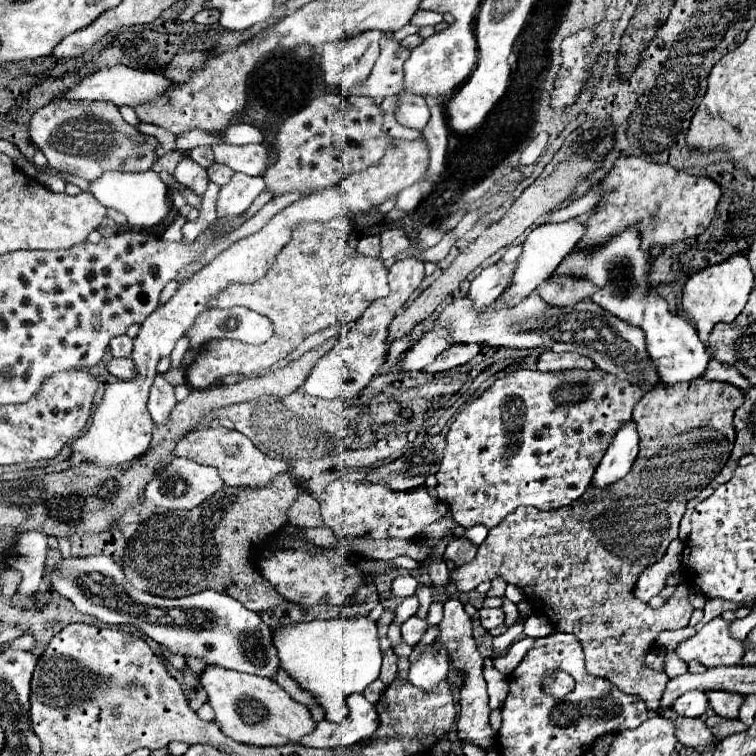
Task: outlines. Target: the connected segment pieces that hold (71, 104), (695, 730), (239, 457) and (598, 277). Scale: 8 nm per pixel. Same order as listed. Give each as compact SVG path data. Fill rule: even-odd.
M63 98L51 100L47 106L37 110L29 122L29 138L45 154L49 166L81 176L89 182L97 180L107 170L143 172L153 166L153 154L159 146L157 138L149 136L143 146L135 146L129 140L129 134L133 134L133 130L135 128L121 118L115 104Z
M665 708L663 718L673 720L675 724L675 736L681 744L703 752L707 746L715 746L717 738L711 734L707 724L701 718L685 718L673 714L673 708Z
M223 426L197 428L197 430L187 432L187 436L183 436L177 442L175 456L191 458L197 464L217 468L221 480L227 486L255 486L255 488L263 488L265 484L269 484L273 480L273 476L289 472L289 464L263 454L259 448L253 446L253 442L245 434L241 434L237 430L227 430Z
M633 226L627 228L625 232L619 232L617 236L611 236L603 246L591 250L575 248L551 272L551 278L573 276L573 278L585 278L595 286L599 286L599 290L591 296L591 300L601 308L611 310L617 318L643 328L647 336L647 352L651 360L657 364L657 372L663 384L671 386L677 382L695 380L703 376L709 362L709 354L705 352L705 346L699 340L697 330L685 318L671 314L671 310L667 308L667 300L661 298L657 292L653 292L649 272L651 272L651 252L641 250L641 232L637 226Z

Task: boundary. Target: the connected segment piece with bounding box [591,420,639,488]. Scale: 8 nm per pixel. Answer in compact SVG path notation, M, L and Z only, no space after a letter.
M631 420L619 428L607 454L603 456L601 464L597 466L591 486L607 488L607 486L615 484L617 480L621 480L631 470L631 464L637 458L637 450L639 450L639 436L637 436L635 422Z

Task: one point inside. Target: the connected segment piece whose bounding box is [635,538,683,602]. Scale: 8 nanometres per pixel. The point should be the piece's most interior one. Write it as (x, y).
(652, 581)

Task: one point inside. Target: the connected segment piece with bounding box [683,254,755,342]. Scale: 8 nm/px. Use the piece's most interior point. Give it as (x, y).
(718, 293)

